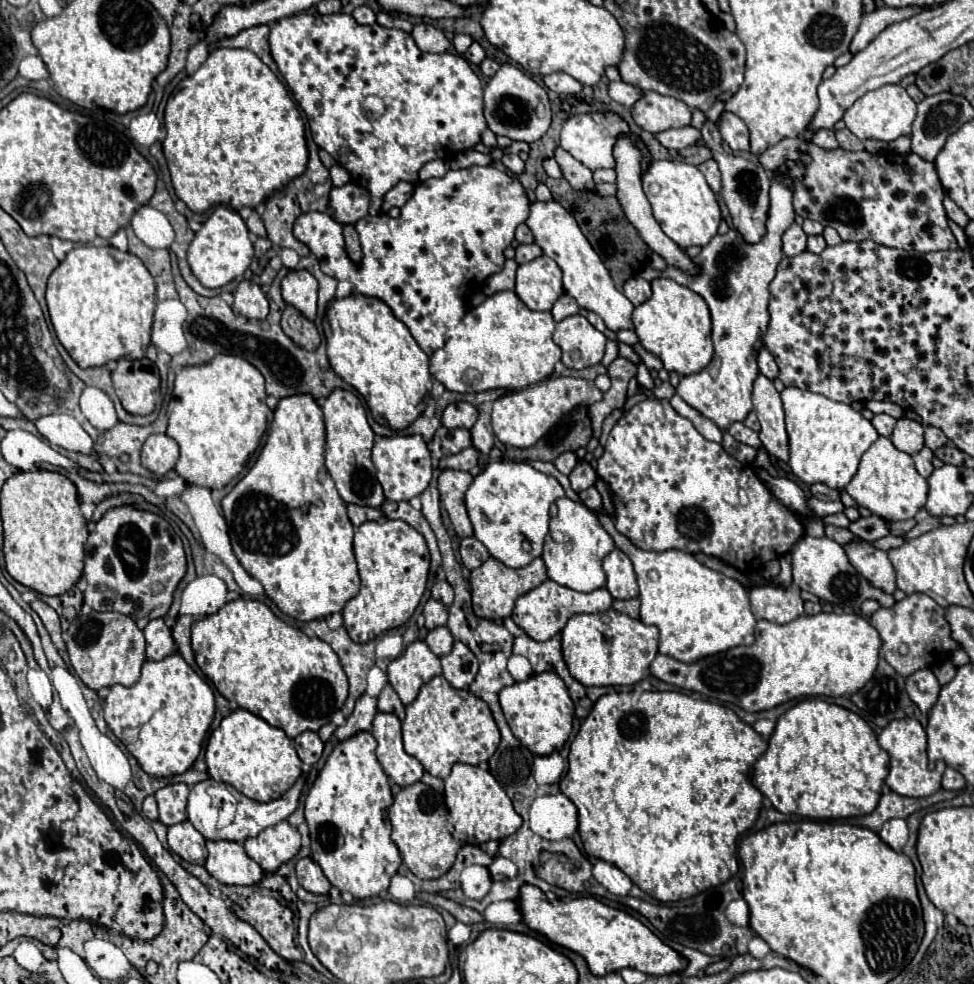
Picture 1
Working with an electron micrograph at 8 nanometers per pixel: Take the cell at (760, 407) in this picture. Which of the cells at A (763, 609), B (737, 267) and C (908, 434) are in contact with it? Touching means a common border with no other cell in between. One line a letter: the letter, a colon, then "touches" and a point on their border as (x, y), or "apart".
A: apart
B: touches (752, 390)
C: apart

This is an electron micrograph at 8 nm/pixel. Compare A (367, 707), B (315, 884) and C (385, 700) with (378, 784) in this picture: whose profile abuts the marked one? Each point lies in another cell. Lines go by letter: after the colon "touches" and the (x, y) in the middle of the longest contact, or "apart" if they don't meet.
A: touches (354, 734)
B: touches (322, 870)
C: apart

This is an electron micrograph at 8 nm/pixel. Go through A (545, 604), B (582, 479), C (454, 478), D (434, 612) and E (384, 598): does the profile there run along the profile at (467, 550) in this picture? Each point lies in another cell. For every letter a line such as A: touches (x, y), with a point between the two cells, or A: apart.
A: apart
B: apart
C: touches (465, 536)
D: apart
E: apart

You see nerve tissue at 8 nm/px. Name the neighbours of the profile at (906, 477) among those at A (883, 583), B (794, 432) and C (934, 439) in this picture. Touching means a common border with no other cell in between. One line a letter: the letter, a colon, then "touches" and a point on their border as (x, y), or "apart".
A: apart
B: touches (859, 462)
C: apart

